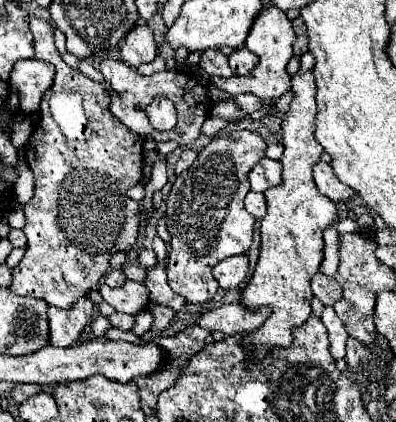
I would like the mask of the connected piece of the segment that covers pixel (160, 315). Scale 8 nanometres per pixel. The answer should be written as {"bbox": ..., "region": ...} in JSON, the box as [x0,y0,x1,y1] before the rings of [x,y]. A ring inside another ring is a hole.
{"bbox":[148,302,174,332],"region":[[[150,302],[148,306],[150,306],[152,314],[154,314],[154,324],[152,324],[152,330],[154,330],[154,332],[160,332],[160,330],[168,328],[170,320],[174,318],[174,310],[170,310],[170,308],[166,308],[166,306],[152,304],[152,302]]]}

